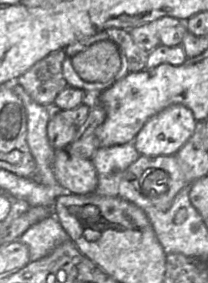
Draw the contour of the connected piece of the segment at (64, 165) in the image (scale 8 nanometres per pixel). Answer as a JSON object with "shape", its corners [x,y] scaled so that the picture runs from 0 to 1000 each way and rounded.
{"shape":[[[337,512],[260,541],[255,608],[284,654],[341,686],[457,678],[471,615],[433,562],[389,555]]]}

